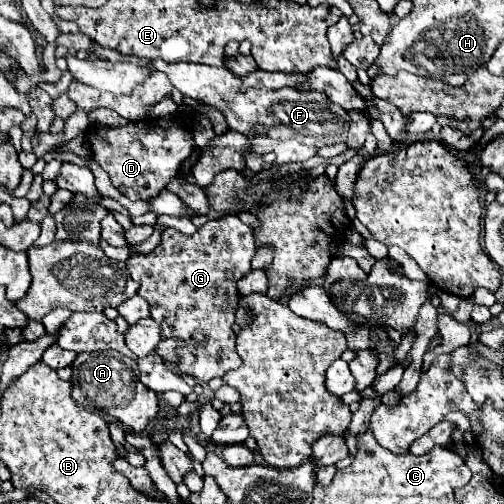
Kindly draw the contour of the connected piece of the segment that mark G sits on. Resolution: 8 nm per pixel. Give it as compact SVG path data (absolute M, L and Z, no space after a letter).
M221 215L219 219L211 219L207 221L203 227L199 227L193 235L183 235L179 233L177 229L163 229L161 233L161 243L147 255L135 255L135 257L129 257L129 261L125 263L133 281L137 281L141 287L139 287L139 295L151 305L151 317L161 325L161 339L179 339L181 345L177 345L175 353L179 357L179 363L177 363L177 369L179 373L189 373L193 375L197 381L209 381L213 377L223 377L229 369L237 369L237 365L241 365L241 359L237 357L237 351L235 351L235 331L231 329L233 321L235 321L235 311L239 307L239 291L237 291L237 281L245 275L249 275L251 271L251 257L255 255L255 237L253 237L253 229L247 227L237 215Z

